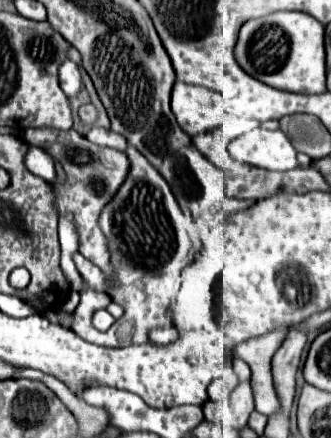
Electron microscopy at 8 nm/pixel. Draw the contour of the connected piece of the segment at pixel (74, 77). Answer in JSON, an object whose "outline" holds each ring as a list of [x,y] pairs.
{"outline":[[[66,59],[60,69],[58,69],[58,81],[60,81],[60,87],[62,91],[66,93],[66,97],[76,97],[80,87],[82,87],[82,79],[80,79],[80,73],[78,73],[78,65],[70,59]]]}

